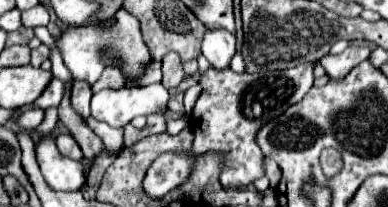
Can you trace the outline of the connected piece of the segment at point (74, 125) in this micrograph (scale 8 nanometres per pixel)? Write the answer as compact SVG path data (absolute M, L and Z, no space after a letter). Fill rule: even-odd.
M66 84L66 96L58 108L60 112L60 120L64 122L64 126L70 130L72 138L78 142L78 146L84 152L84 158L88 160L90 168L94 168L96 158L102 154L104 144L102 140L84 124L84 120L80 116L76 116L76 112L72 112L72 106L68 104L68 92L70 92L70 84Z

